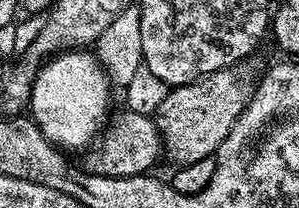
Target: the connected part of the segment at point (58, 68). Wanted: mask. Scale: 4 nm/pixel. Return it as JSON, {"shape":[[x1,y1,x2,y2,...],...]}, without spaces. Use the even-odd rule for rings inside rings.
{"shape":[[66,50,37,69,27,108,42,134,58,149,85,150,102,135,110,119,109,92,109,76,92,51]]}

